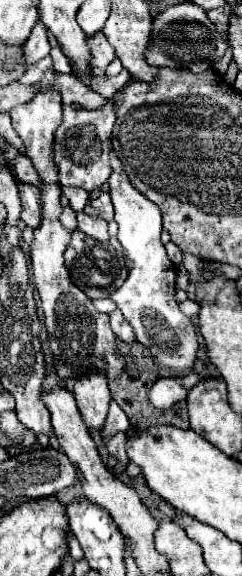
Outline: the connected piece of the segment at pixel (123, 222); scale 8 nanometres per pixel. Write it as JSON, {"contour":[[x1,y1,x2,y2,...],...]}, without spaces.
{"contour":[[110,151,110,167,112,167,112,175,108,179,108,185,110,185,114,211,116,211,116,223,120,227,118,241,126,249,126,255,134,261,134,269,130,271,126,283,120,289,116,289,110,295,110,299,124,313,126,321,134,327,136,339,152,351,156,361,160,361,168,369,188,371,192,369,196,351,198,351,196,327,184,313,180,313,178,303,174,299,176,268,168,259,166,249,160,241,160,233,162,233,160,209,158,205,148,201,140,191,132,187,114,151]]}

